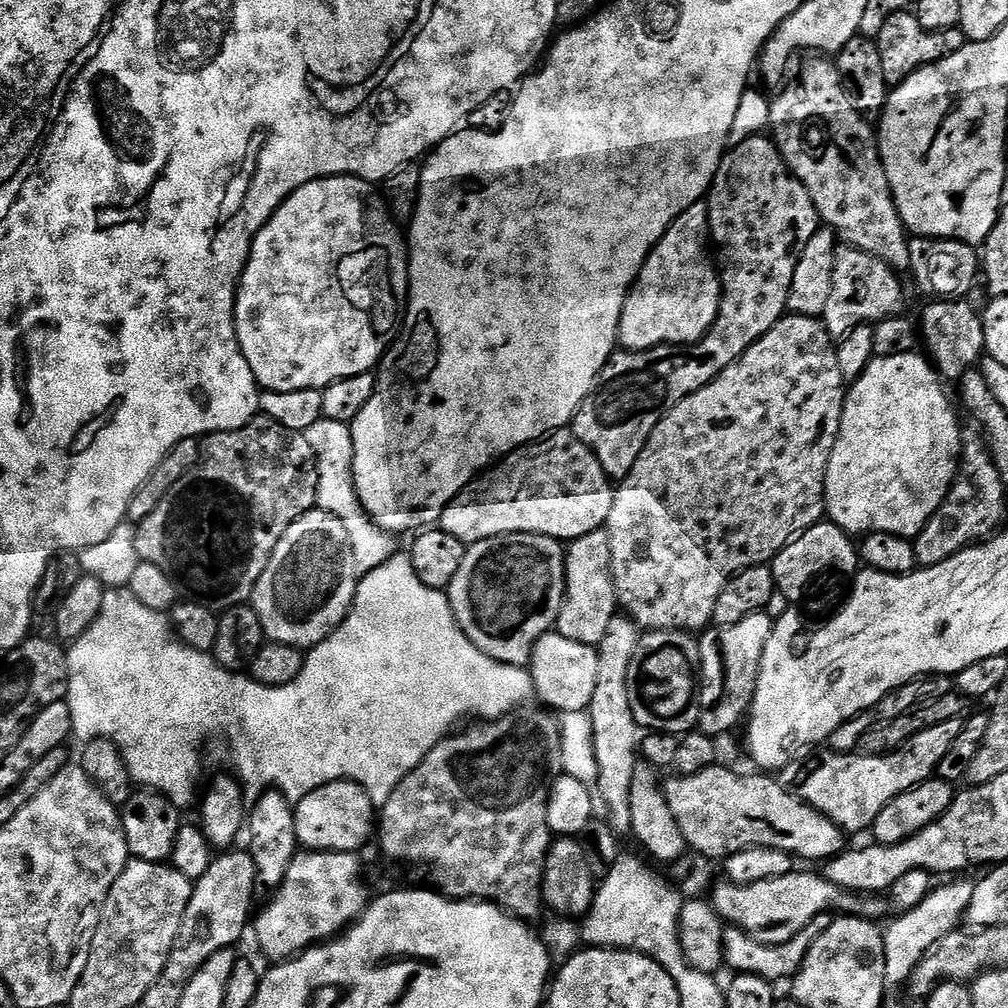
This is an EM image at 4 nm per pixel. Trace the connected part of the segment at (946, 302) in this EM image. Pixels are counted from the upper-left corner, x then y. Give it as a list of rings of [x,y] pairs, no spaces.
[[[936,298],[928,303],[932,304],[925,306],[918,319],[918,336],[925,348],[923,351],[945,381],[959,382],[981,363],[985,355],[982,315],[968,298]]]

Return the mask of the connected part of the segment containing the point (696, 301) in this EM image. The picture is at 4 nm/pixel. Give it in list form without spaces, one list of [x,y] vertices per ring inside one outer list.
[[[701,202],[678,214],[664,237],[652,247],[624,303],[619,347],[645,352],[663,344],[697,344],[716,320],[720,294],[720,273],[710,251],[708,206]]]

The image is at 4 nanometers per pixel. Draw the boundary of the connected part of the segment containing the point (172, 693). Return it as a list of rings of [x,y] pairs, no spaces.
[[[322,418],[318,422],[314,422],[314,426],[305,430],[304,437],[306,442],[310,442],[310,450],[314,450],[316,469],[318,470],[316,508],[326,514],[334,514],[334,518],[338,518],[338,522],[342,522],[342,526],[346,529],[346,538],[350,538],[350,550],[354,550],[354,566],[359,580],[356,586],[356,596],[352,600],[352,609],[348,612],[348,616],[321,644],[316,645],[305,655],[302,674],[298,674],[298,678],[294,678],[294,682],[277,688],[265,688],[257,680],[252,679],[251,675],[237,674],[229,672],[227,668],[221,668],[209,653],[187,648],[186,645],[180,643],[169,617],[165,613],[150,610],[150,606],[142,606],[142,602],[138,602],[138,598],[134,598],[127,590],[105,591],[102,610],[98,614],[98,618],[90,626],[90,630],[86,630],[86,634],[71,641],[70,647],[67,649],[68,694],[66,699],[70,706],[73,737],[77,741],[80,739],[80,742],[89,740],[114,742],[126,762],[129,777],[141,789],[161,792],[166,798],[170,798],[172,805],[178,809],[187,809],[187,804],[195,798],[196,787],[200,784],[200,755],[204,752],[204,743],[214,739],[215,736],[221,736],[228,743],[228,752],[232,755],[233,766],[236,767],[235,779],[239,780],[245,797],[249,801],[255,802],[259,800],[262,793],[275,790],[281,792],[288,800],[297,802],[305,798],[311,791],[326,786],[327,783],[332,783],[335,780],[352,780],[367,790],[376,806],[383,806],[390,798],[390,794],[394,794],[394,790],[402,782],[402,778],[406,778],[406,774],[413,772],[423,762],[426,754],[430,754],[430,750],[434,750],[434,746],[438,746],[438,742],[442,742],[445,736],[457,727],[455,724],[459,720],[464,720],[467,716],[480,716],[476,718],[481,721],[496,720],[517,706],[527,705],[531,701],[528,699],[533,699],[531,671],[528,668],[503,664],[482,654],[482,650],[478,650],[478,646],[474,646],[474,642],[470,642],[470,638],[466,638],[466,634],[458,626],[452,613],[452,607],[448,605],[447,595],[441,589],[426,586],[414,574],[411,555],[392,556],[396,552],[397,537],[393,533],[385,532],[383,528],[379,528],[369,518],[368,511],[362,506],[356,493],[356,483],[352,477],[354,444],[351,427],[342,422]]]

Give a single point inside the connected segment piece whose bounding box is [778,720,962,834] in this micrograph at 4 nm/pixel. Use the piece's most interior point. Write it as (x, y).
(851, 789)

